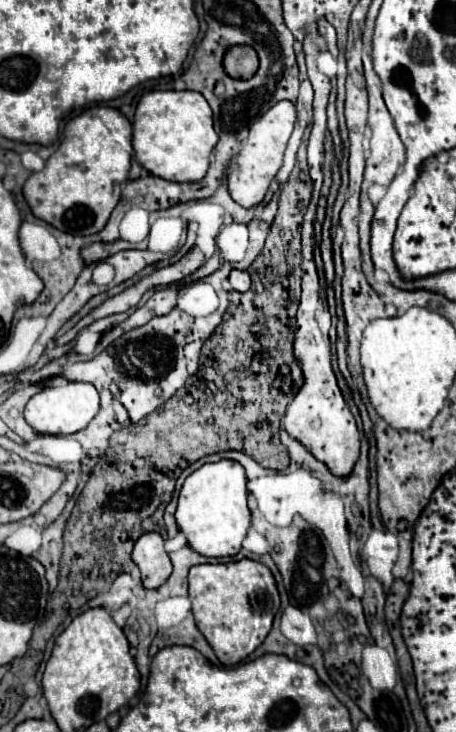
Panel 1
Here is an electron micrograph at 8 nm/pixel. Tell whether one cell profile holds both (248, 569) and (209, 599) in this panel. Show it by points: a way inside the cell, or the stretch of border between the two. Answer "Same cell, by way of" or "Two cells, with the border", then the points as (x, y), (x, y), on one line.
Same cell, by way of (228, 580)

